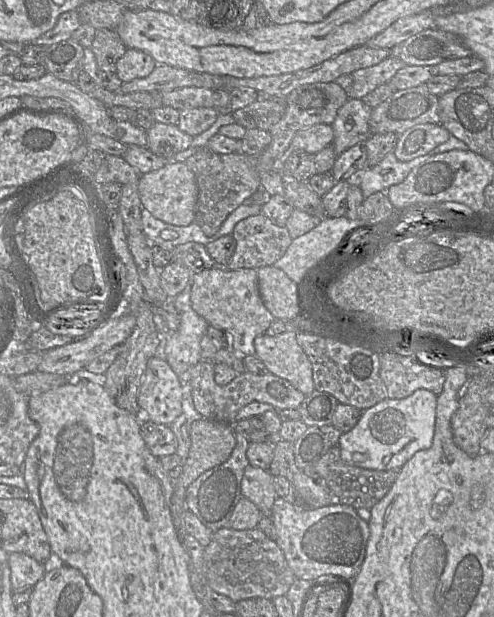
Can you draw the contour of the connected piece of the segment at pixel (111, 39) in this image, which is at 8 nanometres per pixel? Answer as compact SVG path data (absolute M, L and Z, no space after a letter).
M97 29L89 49L93 52L98 68L105 73L116 72L116 62L127 47L115 29Z

